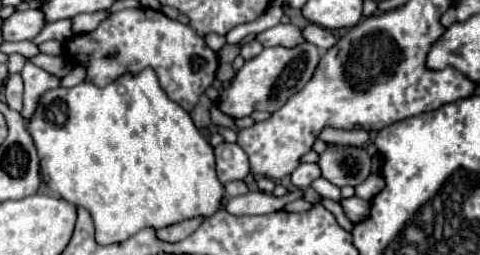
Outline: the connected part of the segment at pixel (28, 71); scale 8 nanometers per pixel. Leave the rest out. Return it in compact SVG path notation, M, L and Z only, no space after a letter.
M26 62L24 70L22 70L22 80L24 80L24 110L22 110L22 118L26 122L30 122L36 114L38 102L42 98L42 94L46 94L48 90L54 90L60 84L60 78Z

